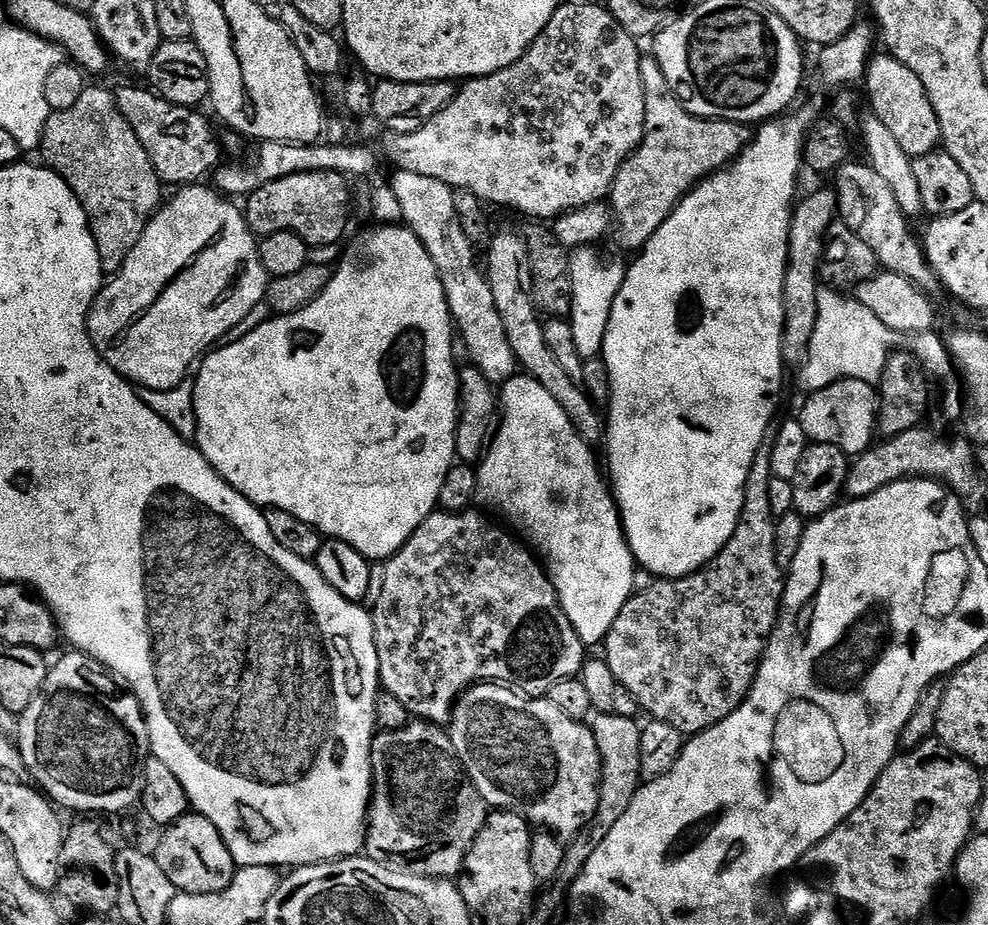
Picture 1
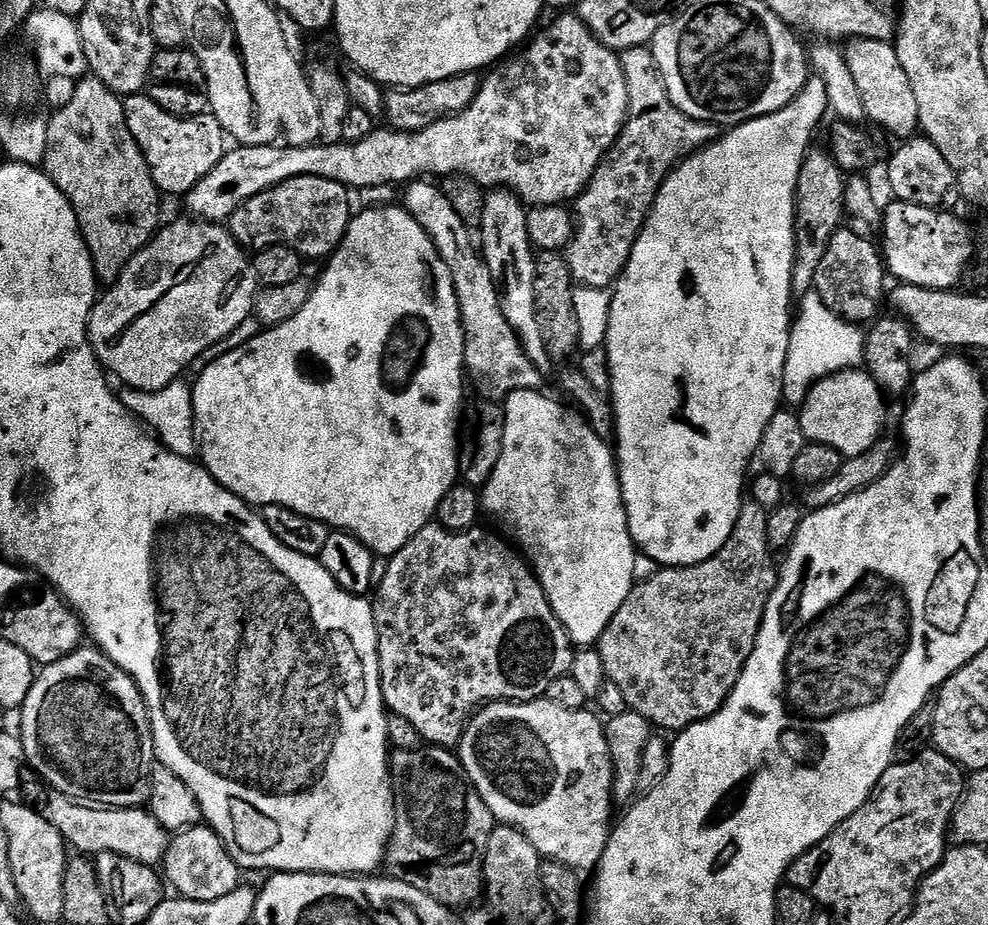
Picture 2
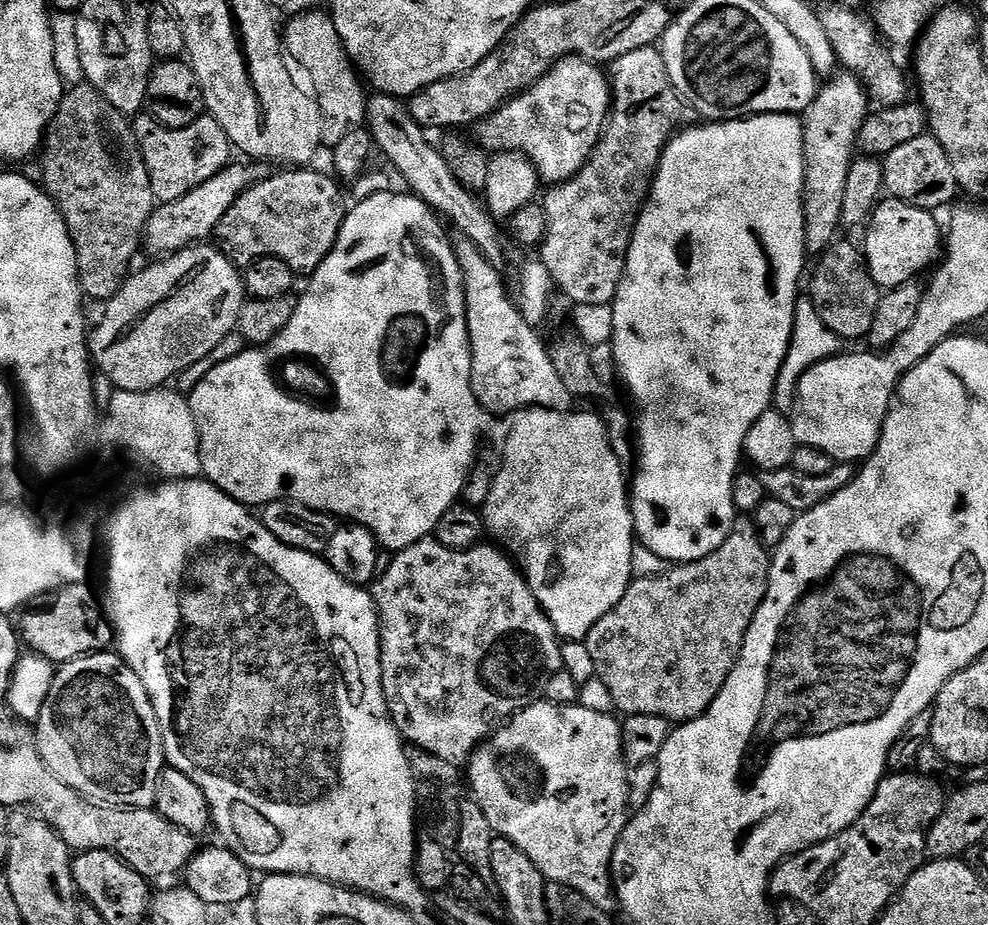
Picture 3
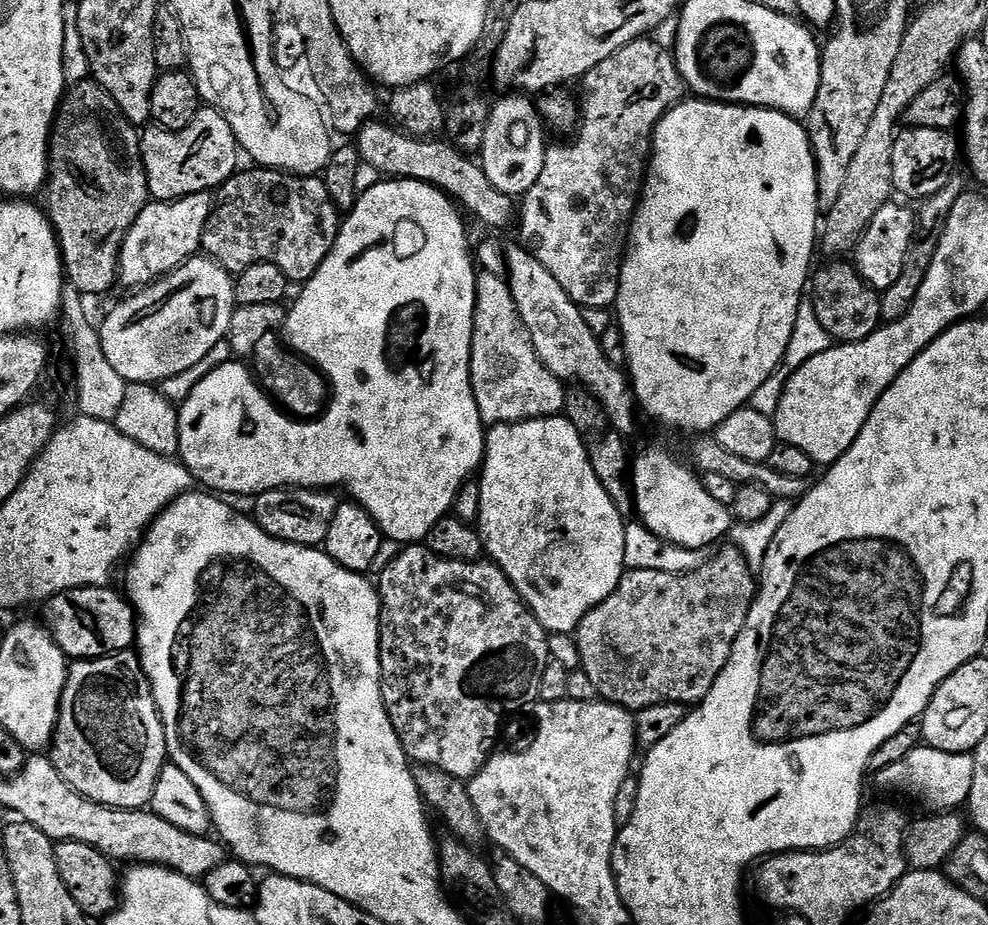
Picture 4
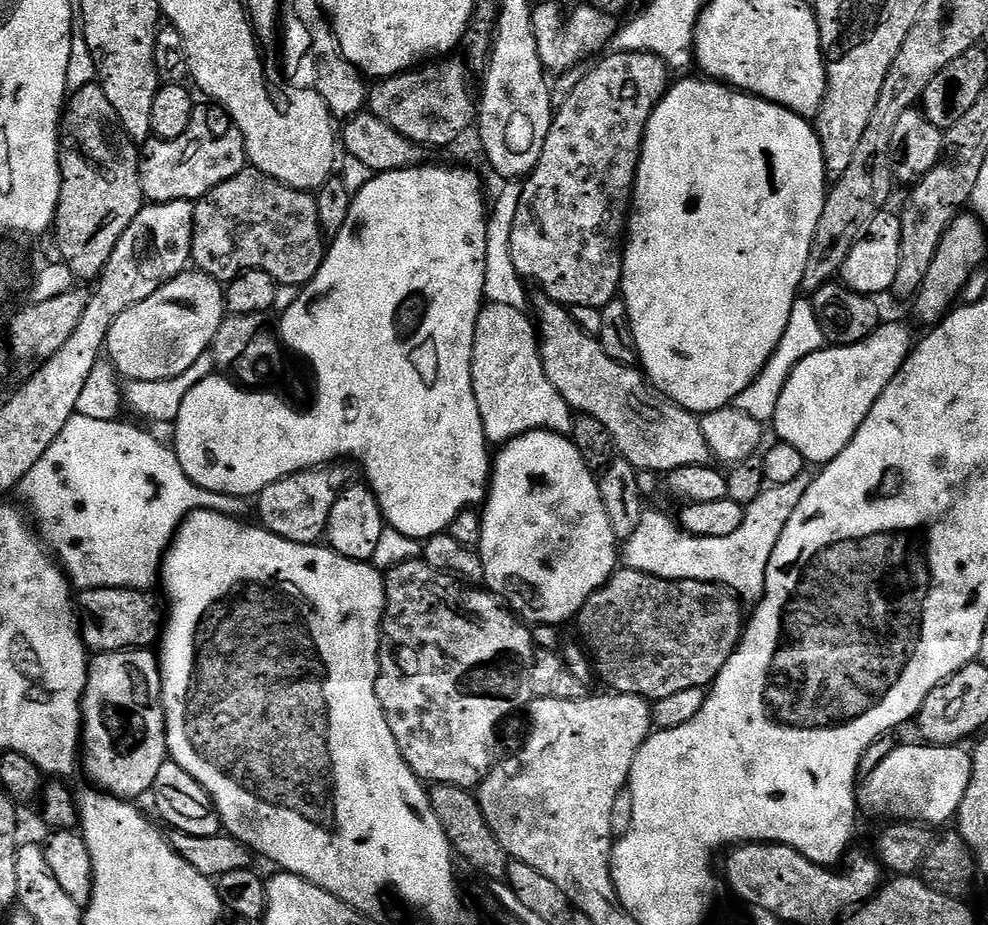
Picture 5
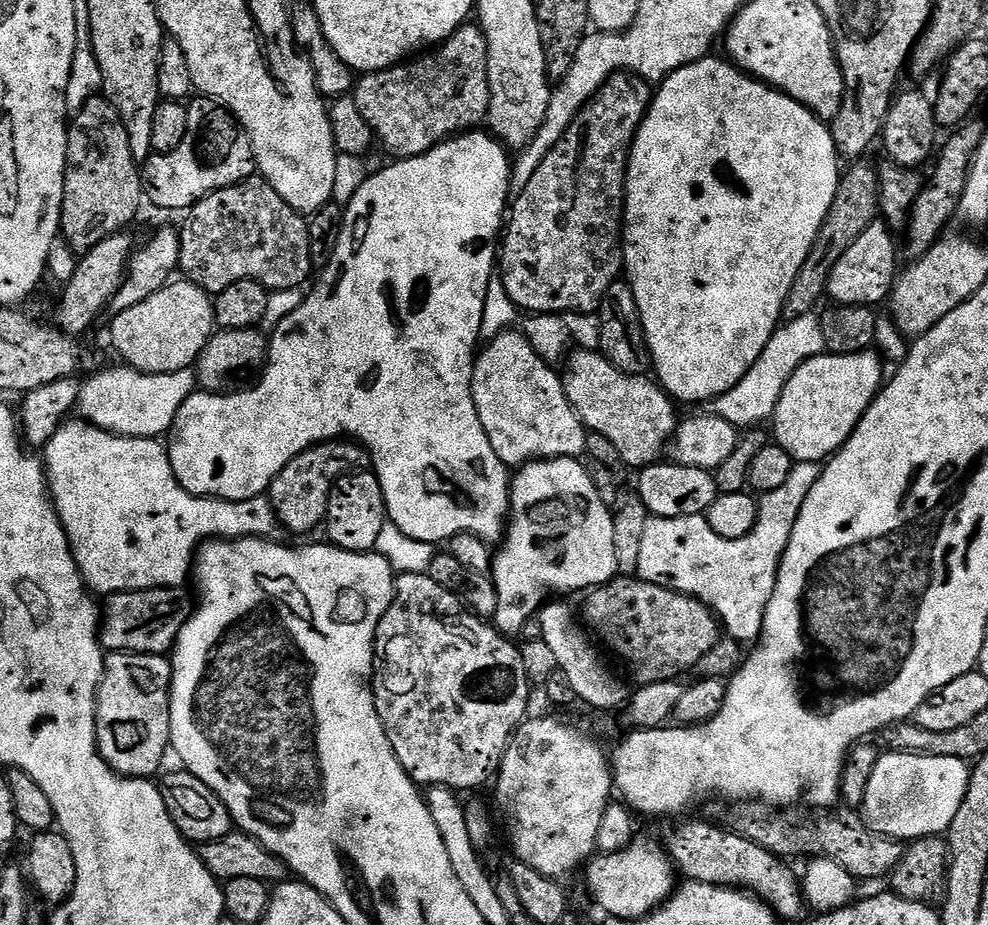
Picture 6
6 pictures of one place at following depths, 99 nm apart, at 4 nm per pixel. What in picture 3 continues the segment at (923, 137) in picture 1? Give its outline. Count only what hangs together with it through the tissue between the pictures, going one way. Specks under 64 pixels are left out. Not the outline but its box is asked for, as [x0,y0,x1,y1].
[819,4,908,108]

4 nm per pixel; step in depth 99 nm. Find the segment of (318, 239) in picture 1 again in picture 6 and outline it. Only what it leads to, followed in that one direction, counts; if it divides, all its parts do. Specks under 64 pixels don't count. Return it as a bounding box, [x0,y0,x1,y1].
[179,178,314,294]

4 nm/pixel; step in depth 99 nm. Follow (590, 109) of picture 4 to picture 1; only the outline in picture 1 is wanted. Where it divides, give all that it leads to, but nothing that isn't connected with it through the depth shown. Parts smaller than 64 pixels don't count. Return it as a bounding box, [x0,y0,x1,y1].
[610,55,750,254]

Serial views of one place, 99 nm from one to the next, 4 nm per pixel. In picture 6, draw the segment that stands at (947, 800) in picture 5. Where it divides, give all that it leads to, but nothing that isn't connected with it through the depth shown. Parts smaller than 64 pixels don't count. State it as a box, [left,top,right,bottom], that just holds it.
[860,753,971,842]

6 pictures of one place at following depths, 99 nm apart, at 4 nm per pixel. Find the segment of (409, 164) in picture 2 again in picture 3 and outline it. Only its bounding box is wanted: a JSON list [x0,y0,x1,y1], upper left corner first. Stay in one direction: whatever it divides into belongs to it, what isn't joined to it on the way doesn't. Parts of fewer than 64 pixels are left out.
[142,54,612,257]

